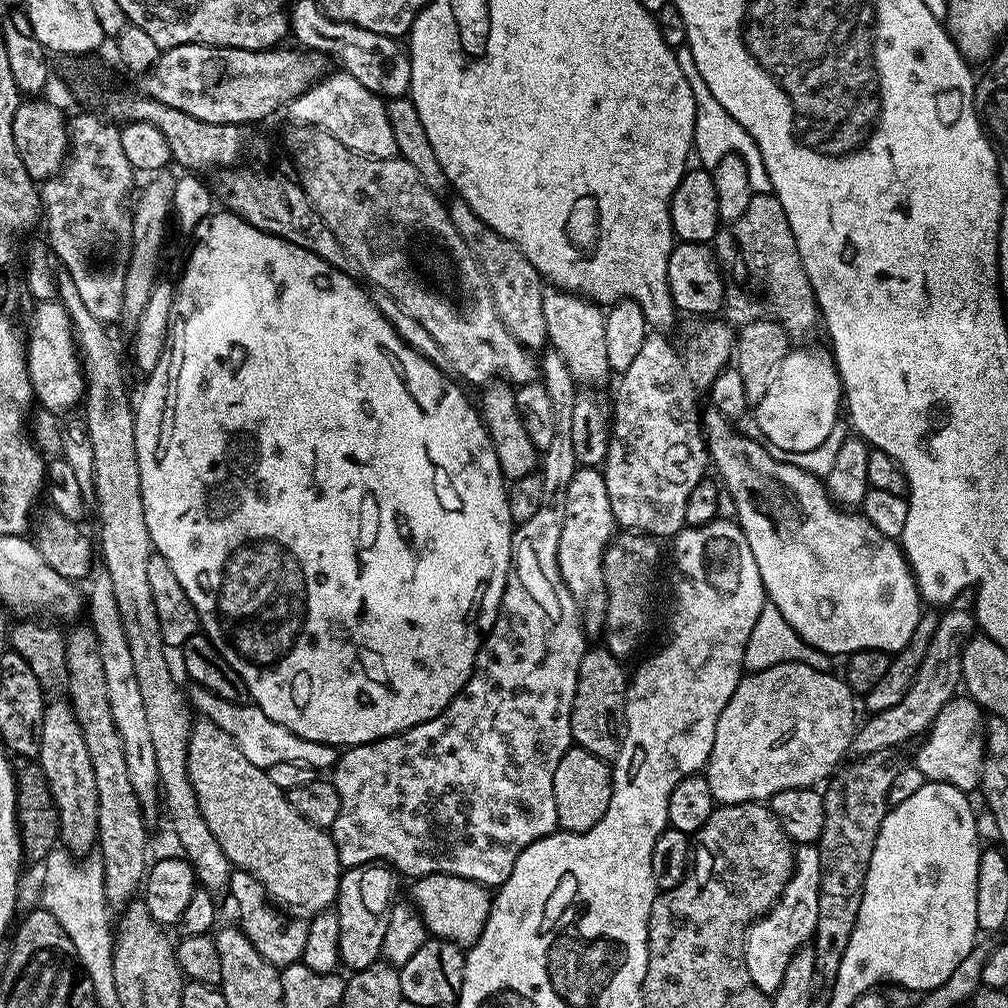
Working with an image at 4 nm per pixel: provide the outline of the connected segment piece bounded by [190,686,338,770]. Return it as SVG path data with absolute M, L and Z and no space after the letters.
M199 686L193 687L191 690L193 691L192 696L190 692L191 703L193 700L204 711L201 713L205 717L211 718L218 727L226 730L226 734L230 734L230 738L234 738L238 750L242 750L242 754L246 754L246 758L250 758L250 762L254 762L254 766L266 770L278 762L298 762L299 764L308 764L317 770L335 769L338 759L337 745L310 742L306 738L302 738L298 734L286 730L286 726L274 722L274 718L266 718L266 714L262 714L262 710L251 702L235 704Z

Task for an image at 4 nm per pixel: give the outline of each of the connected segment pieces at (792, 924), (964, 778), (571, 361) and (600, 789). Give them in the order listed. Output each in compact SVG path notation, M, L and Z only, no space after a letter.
M802 844L795 849L796 864L792 877L780 895L780 901L764 916L753 923L744 938L746 970L754 978L758 990L773 994L785 977L786 966L799 948L803 948L816 935L818 926L818 894L820 893L820 849L816 844Z
M967 694L953 696L950 702L946 702L946 706L942 706L942 710L938 710L932 727L919 741L920 749L917 750L914 760L915 768L922 770L925 781L949 784L966 793L971 793L972 787L981 783L986 740L982 735L982 724L980 728L980 715L981 707Z
M548 286L544 289L542 298L542 314L546 318L548 331L548 344L558 353L566 366L570 366L570 374L576 379L577 385L596 386L604 384L610 377L610 369L606 362L606 322L604 321L605 309L601 305L574 292L566 292L562 288Z
M579 746L569 748L568 753L558 762L558 770L554 770L554 806L558 810L557 825L565 832L588 832L606 814L606 806L610 806L612 797L612 768L609 761L590 754L590 750Z

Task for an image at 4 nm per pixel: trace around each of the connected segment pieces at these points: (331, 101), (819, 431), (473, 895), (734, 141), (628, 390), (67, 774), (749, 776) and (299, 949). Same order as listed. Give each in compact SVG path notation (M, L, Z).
M336 70L317 80L311 88L287 105L286 112L296 119L300 126L315 126L330 133L342 146L358 152L365 158L391 160L397 155L394 130L390 130L388 105L377 93L366 90L358 78L349 76L343 70Z
M793 347L786 358L782 358L770 382L770 390L766 390L759 404L755 405L754 412L754 423L772 448L805 452L822 446L842 416L840 371L831 351L827 347Z
M444 872L421 876L413 884L416 885L412 888L411 899L433 937L453 940L461 946L476 943L486 926L488 911L492 909L493 893L485 885L461 876L448 876Z
M687 46L681 47L677 51L676 57L682 74L686 74L686 82L690 82L690 90L694 94L694 102L696 103L694 138L692 139L695 159L700 159L697 161L703 167L711 170L722 162L722 158L740 156L742 162L746 162L746 170L748 171L753 193L771 193L770 174L766 174L766 162L762 162L762 154L758 150L754 138L750 138L750 134L746 134L746 130L742 126L738 126L738 122L734 122L734 118L730 118L730 114L726 114L722 102L718 102L718 98L714 98L714 94L710 94L710 86L706 86L706 78L702 78L698 65L694 63L694 54L690 54Z
M708 318L701 324L704 325L693 334L688 349L681 356L664 337L667 335L649 335L634 362L630 362L630 370L619 377L616 405L610 408L608 457L604 459L602 471L606 494L610 494L610 510L621 529L642 532L653 538L675 537L685 527L686 498L690 498L694 486L705 479L704 467L709 467L710 457L708 445L704 443L702 408L696 405L696 399L711 388L720 372L729 367L734 356L736 332L733 325L720 318Z
M49 699L44 705L38 759L58 810L59 843L68 851L65 853L84 858L80 856L97 847L98 786L94 779L94 765L90 763L90 754L86 750L86 738L82 738L82 726L78 726L78 718L67 699Z
M775 664L761 672L753 672L745 675L743 679L741 679L740 685L737 686L734 694L730 698L730 702L726 702L726 706L718 718L718 726L714 730L714 746L710 750L710 758L706 765L708 785L712 791L713 801L715 801L717 805L768 802L771 801L774 794L778 794L782 790L810 788L819 785L819 780L825 779L824 781L827 781L829 777L837 771L836 763L838 763L844 755L849 755L852 747L852 738L856 735L856 729L858 727L856 704L858 708L858 700L852 689L848 687L847 679L840 677L839 680L838 677L832 675L833 673L831 671L820 672L816 668L811 668L808 664Z
M233 871L228 888L233 898L236 899L237 906L240 907L238 927L246 934L246 938L250 938L254 950L258 950L258 954L262 954L266 962L270 962L275 968L281 970L287 968L289 964L301 963L306 950L308 920L304 918L287 920L286 917L279 916L275 912L277 911L275 907L268 908L269 901L266 899L262 882L258 882L258 878L254 878L249 872Z

